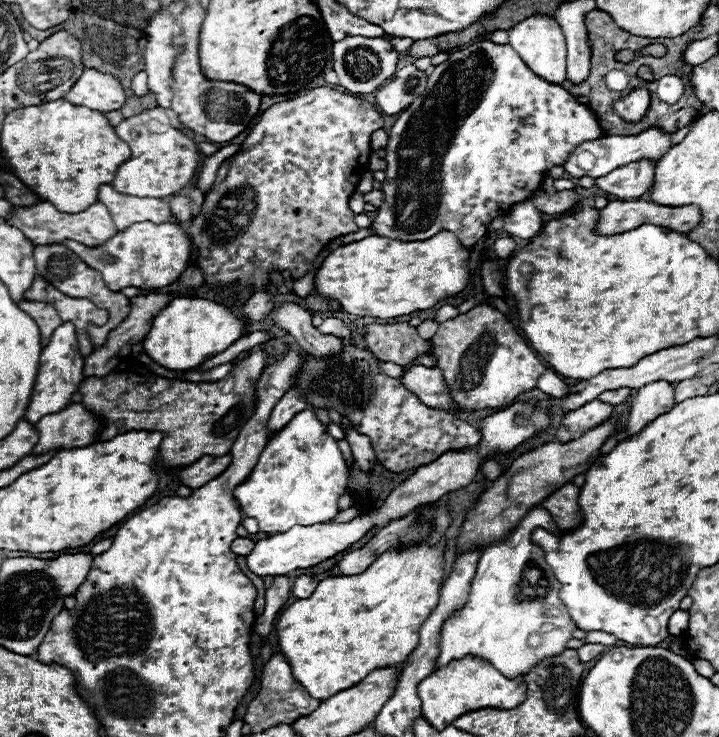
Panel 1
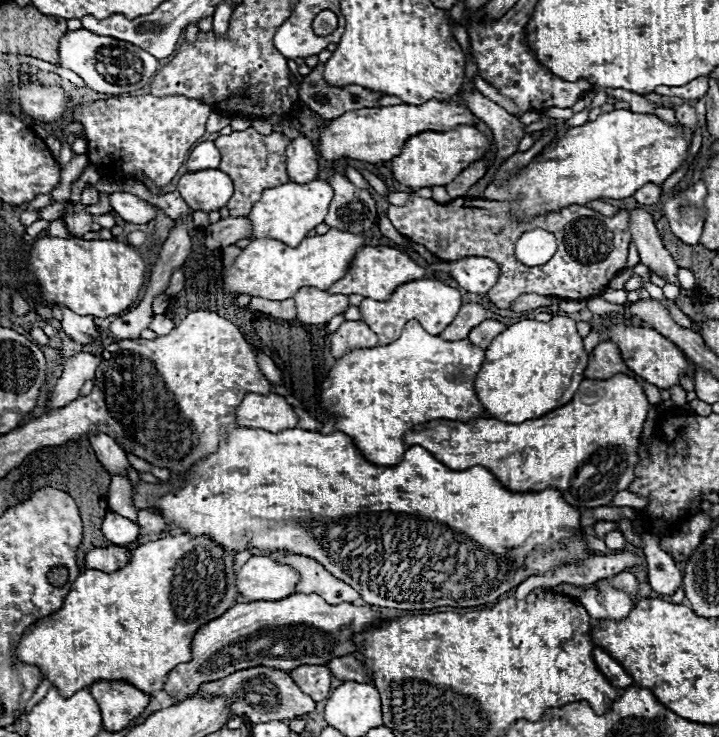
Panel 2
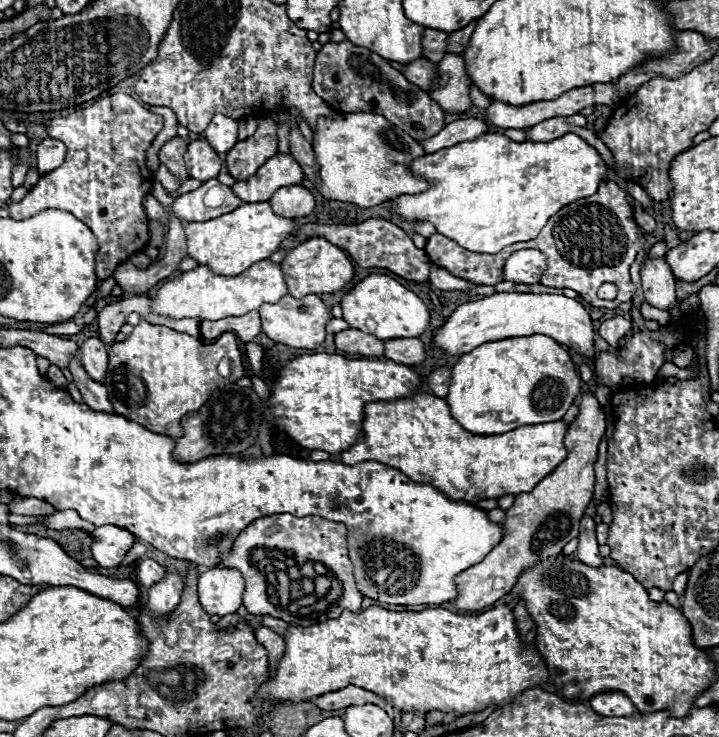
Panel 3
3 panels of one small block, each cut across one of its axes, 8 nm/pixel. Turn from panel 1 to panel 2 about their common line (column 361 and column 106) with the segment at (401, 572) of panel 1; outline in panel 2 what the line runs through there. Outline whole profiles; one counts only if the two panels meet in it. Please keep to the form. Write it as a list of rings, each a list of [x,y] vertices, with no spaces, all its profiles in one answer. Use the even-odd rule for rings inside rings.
[[[176,534],[138,546],[132,552],[130,562],[114,574],[86,570],[74,580],[58,612],[24,630],[16,648],[16,660],[38,666],[42,676],[60,692],[62,698],[70,698],[98,680],[122,680],[152,696],[164,688],[166,676],[174,666],[190,662],[190,642],[194,632],[224,614],[238,596],[234,590],[232,560],[234,552],[214,546],[210,538]]]

